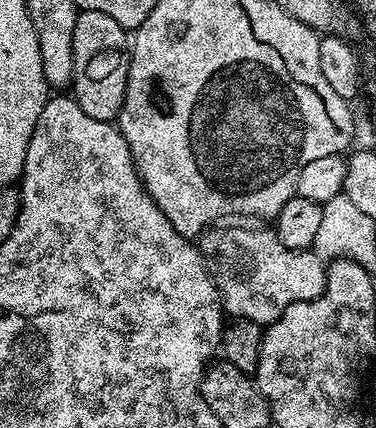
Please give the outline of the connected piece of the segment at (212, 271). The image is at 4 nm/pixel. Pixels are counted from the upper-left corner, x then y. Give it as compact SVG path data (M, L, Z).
M232 222L229 228L220 228L224 226L212 226L207 229L199 237L198 247L200 252L204 255L204 265L208 267L208 273L210 274L210 278L214 282L214 286L220 292L220 299L224 302L224 310L225 313L229 317L236 317L238 319L248 319L251 323L256 323L261 326L267 326L279 316L281 316L286 310L286 306L290 306L294 302L306 302L307 300L316 300L319 296L324 292L324 277L326 275L326 264L325 261L321 260L319 256L316 255L315 252L311 250L301 250L299 248L287 248L286 246L282 246L282 242L275 234L275 231L271 227L268 226L260 226L264 228L243 228L243 223L240 222Z

